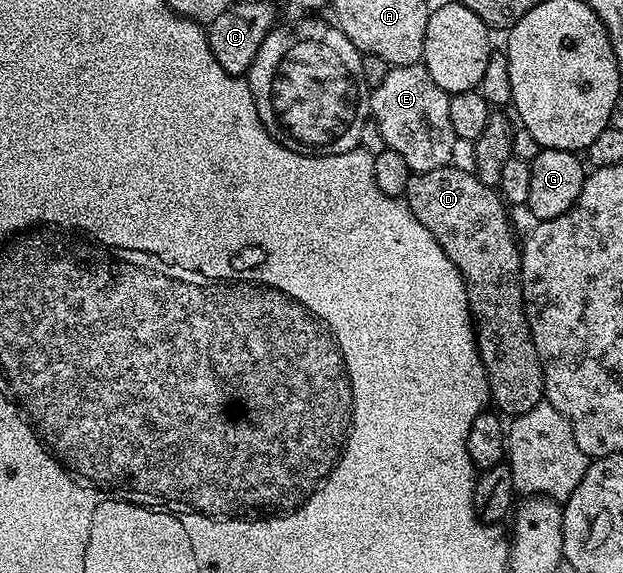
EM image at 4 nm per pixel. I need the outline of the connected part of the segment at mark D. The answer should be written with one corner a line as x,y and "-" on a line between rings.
440,166
431,172
410,173
403,200
411,208
415,220
435,236
439,248
459,268
467,288
469,315
473,318
473,329
477,335
477,351
483,360
485,375
489,381
489,396
492,405
502,415
516,416
531,412
545,396
543,368
535,340
531,336
529,321
525,315
525,301
521,287
521,246
513,239
513,226
509,223
506,203
494,187
483,184
471,170
460,170
454,166

